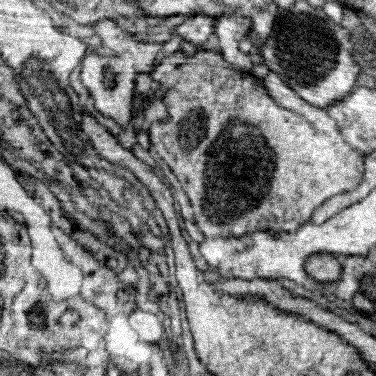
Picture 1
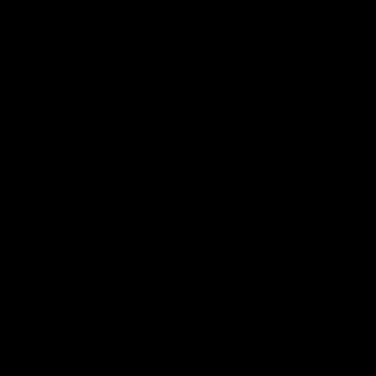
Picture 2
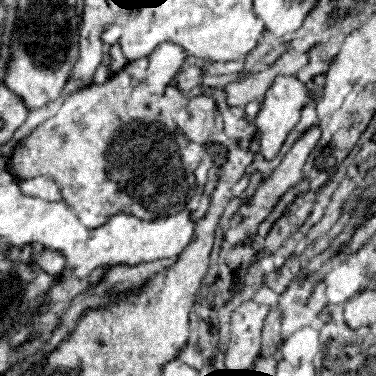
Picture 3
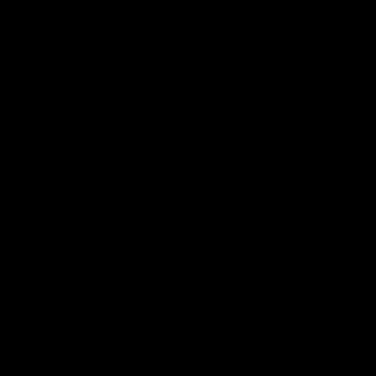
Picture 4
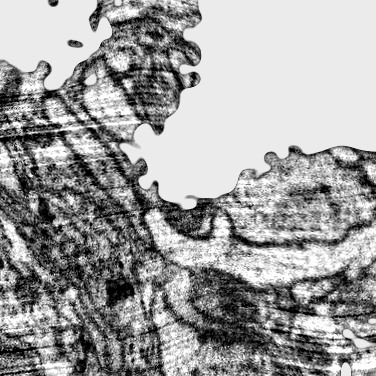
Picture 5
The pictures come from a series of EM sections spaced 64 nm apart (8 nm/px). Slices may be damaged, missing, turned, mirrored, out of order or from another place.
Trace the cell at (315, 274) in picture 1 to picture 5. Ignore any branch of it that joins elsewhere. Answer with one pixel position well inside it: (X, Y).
(307, 293)

